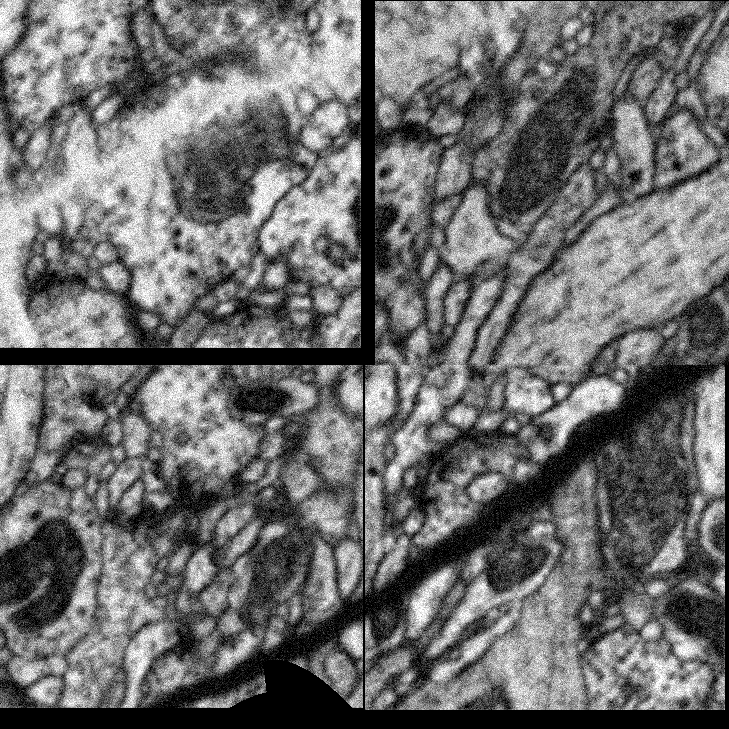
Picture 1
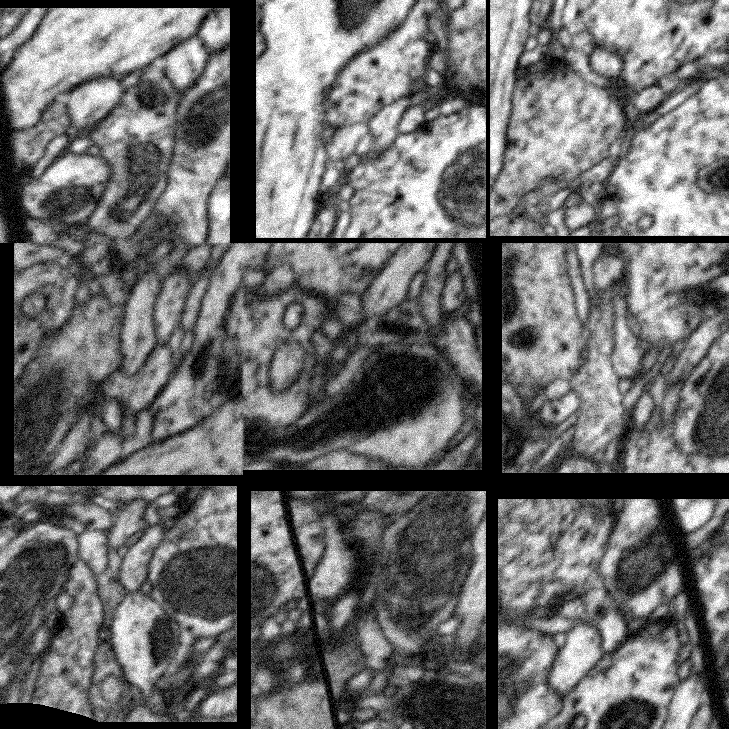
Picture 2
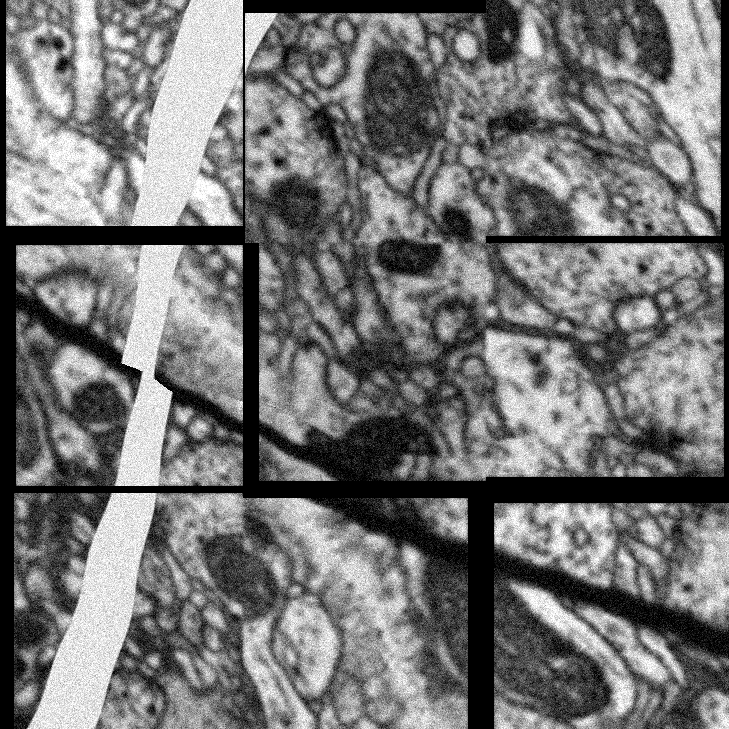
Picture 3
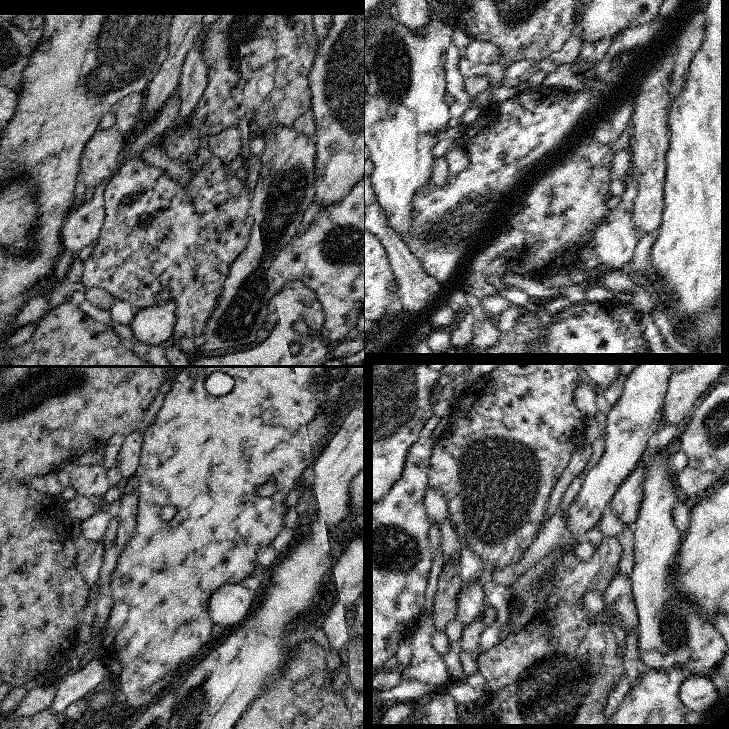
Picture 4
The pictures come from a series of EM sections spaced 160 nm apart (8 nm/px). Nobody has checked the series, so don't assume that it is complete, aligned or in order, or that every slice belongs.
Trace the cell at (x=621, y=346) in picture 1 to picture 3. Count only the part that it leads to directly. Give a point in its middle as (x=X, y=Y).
(x=68, y=300)

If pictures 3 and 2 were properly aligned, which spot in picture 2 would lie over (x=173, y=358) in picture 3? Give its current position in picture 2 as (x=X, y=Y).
(x=36, y=112)

